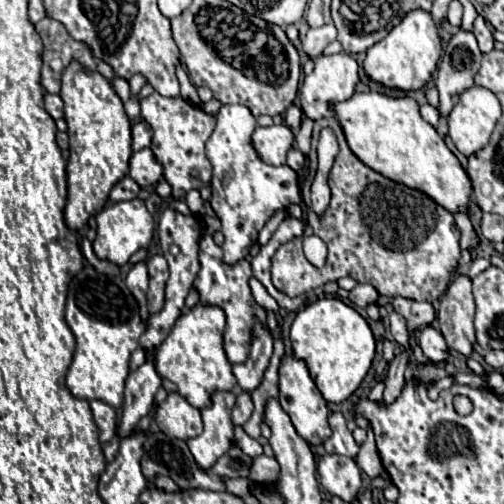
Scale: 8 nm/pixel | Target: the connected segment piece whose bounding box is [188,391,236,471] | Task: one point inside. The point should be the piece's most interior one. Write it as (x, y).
(218, 436)

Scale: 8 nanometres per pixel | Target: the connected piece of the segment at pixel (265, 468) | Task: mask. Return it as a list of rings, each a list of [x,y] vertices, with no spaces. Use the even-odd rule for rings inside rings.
[[[256,457],[254,465],[252,465],[252,475],[250,479],[262,485],[270,485],[276,483],[280,475],[280,465],[276,461],[276,457]]]

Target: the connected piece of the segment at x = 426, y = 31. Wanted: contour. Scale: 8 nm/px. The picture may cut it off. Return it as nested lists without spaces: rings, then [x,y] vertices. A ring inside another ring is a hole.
[[[418,9],[418,11],[410,11],[400,25],[396,25],[382,41],[378,41],[366,51],[364,71],[372,81],[384,87],[400,89],[400,91],[418,91],[430,81],[438,65],[440,53],[442,53],[442,45],[440,45],[438,27],[432,21],[430,13]]]

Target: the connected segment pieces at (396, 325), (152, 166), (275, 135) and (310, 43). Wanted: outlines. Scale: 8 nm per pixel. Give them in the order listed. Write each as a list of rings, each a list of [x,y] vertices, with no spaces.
[[[396,311],[390,313],[390,333],[392,333],[392,337],[394,337],[396,343],[402,343],[404,349],[410,351],[410,345],[408,345],[410,335],[408,335],[408,329],[406,329],[406,321]]]
[[[142,149],[132,153],[130,157],[130,177],[140,187],[152,187],[162,179],[162,165],[154,157],[150,149]]]
[[[286,125],[256,127],[252,145],[268,165],[286,165],[286,153],[294,145],[294,135]]]
[[[324,25],[318,29],[308,29],[308,35],[302,41],[302,51],[316,59],[318,55],[322,55],[324,47],[336,39],[336,27],[334,25]]]

